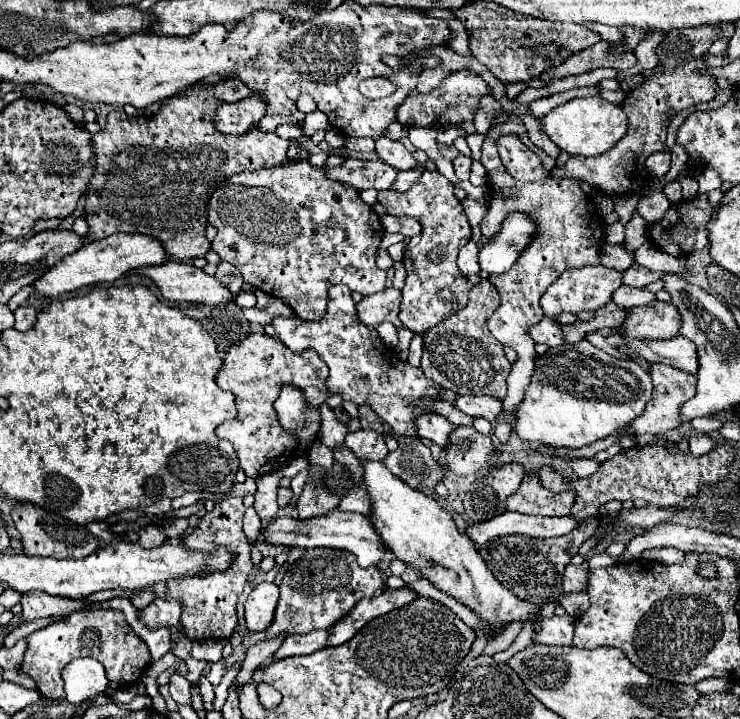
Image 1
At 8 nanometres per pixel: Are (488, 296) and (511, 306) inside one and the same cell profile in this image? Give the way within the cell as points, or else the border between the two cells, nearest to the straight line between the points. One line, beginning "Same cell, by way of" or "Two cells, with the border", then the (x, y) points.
Two cells, with the border (488, 279), (498, 290), (501, 304), (499, 304), (498, 309), (487, 320), (487, 326), (490, 333), (503, 346)

